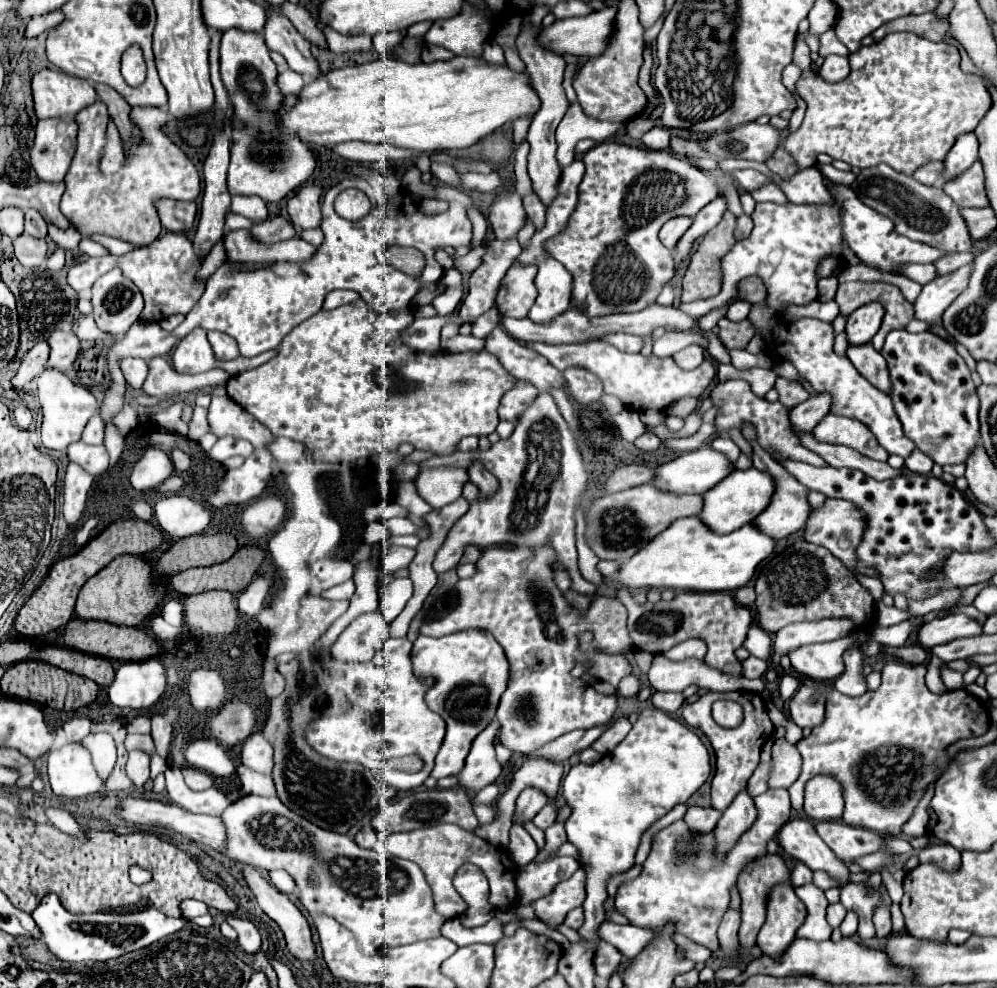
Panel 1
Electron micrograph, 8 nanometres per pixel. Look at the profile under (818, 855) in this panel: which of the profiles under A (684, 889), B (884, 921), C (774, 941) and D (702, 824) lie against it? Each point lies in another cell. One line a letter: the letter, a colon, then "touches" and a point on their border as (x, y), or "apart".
A: touches (780, 828)
B: apart
C: apart
D: apart

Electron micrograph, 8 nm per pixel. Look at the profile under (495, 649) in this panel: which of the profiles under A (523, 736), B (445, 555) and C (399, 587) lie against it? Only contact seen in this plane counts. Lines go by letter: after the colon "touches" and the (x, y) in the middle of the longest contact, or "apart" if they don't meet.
A: touches (498, 643)
B: apart
C: apart

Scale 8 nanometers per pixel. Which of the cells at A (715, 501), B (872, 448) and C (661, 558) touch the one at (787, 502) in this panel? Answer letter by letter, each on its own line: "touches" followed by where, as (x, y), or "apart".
A: touches (772, 494)
B: apart
C: touches (764, 532)

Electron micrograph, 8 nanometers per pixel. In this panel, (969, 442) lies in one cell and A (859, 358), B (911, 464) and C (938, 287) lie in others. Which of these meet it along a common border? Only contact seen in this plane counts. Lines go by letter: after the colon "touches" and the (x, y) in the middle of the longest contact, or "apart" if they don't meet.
A: touches (888, 370)
B: touches (926, 455)
C: touches (939, 336)

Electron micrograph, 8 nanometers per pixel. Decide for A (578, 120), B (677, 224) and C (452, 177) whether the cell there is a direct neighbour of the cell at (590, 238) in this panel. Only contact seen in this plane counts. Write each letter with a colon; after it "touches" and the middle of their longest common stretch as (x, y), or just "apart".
A: touches (603, 141)
B: touches (662, 226)
C: apart

